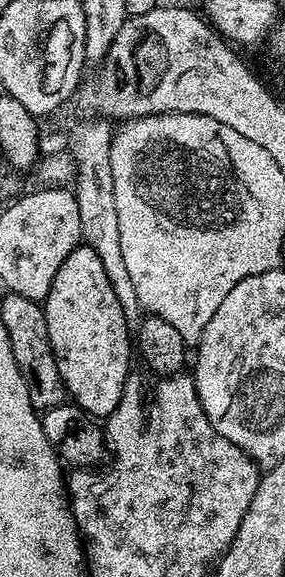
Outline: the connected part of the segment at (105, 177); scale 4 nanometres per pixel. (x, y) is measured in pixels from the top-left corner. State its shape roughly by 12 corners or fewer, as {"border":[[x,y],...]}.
{"border":[[112,124],[67,137],[82,242],[106,270],[124,321],[143,312],[124,264],[111,173]]}

